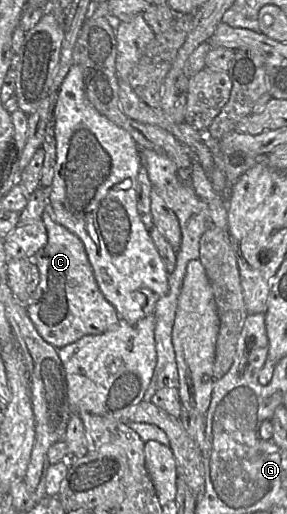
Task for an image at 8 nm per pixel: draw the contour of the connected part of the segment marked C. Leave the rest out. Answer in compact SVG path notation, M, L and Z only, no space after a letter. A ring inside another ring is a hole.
M44 213L41 217L47 230L46 245L31 258L39 272L39 283L35 291L28 296L26 309L38 334L55 348L63 348L82 337L98 335L114 328L121 320L115 308L105 299L94 278L85 248L81 240L62 225Z

